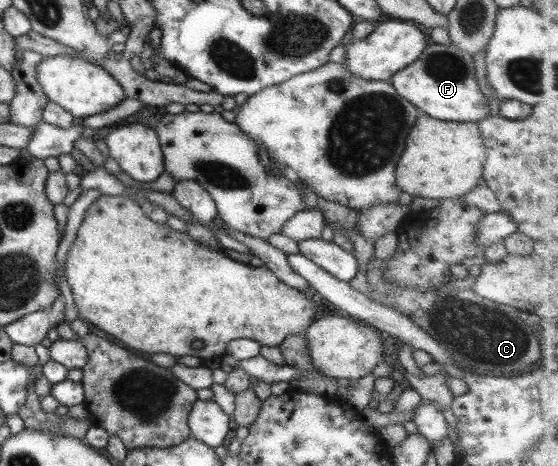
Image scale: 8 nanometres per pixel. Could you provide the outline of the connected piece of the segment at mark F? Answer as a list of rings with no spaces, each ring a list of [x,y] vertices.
[[[429,41],[414,62],[392,74],[390,84],[401,98],[435,120],[477,123],[489,117],[487,98],[474,79],[472,56],[455,45],[446,46]]]

